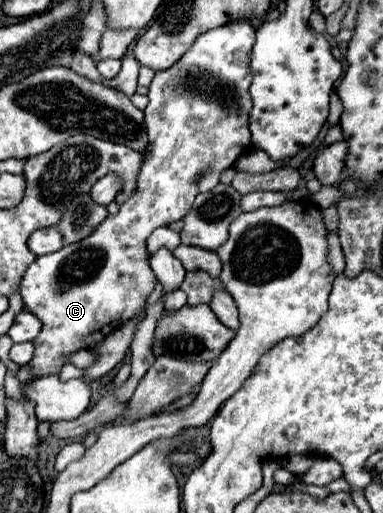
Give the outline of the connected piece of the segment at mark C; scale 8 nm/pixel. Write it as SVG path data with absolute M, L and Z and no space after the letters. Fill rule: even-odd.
M230 22L220 28L208 30L206 34L200 34L200 38L194 40L190 50L172 68L156 72L148 92L150 102L144 110L148 148L144 152L142 168L138 174L136 192L120 206L120 212L116 216L108 216L88 238L64 246L54 254L38 256L24 272L20 284L22 300L30 312L36 314L38 308L36 316L42 322L42 330L34 340L34 358L30 362L34 378L58 372L72 352L92 348L106 334L110 334L142 310L148 294L156 286L156 276L148 262L146 238L152 234L152 230L160 226L170 226L172 222L186 216L192 208L196 194L212 190L218 184L220 174L230 168L244 150L248 150L248 112L252 108L252 100L248 94L248 86L252 82L252 44L254 28L248 22Z

